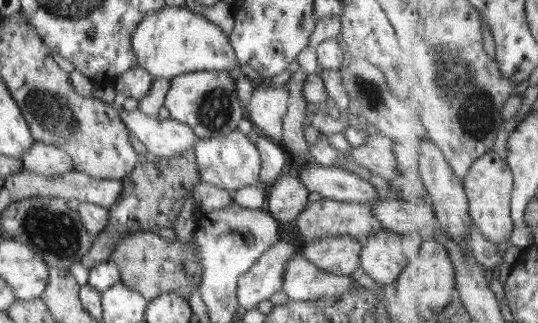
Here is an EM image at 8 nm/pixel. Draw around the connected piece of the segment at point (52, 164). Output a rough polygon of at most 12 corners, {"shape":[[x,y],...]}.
{"shape":[[35,142],[26,171],[56,176],[74,169],[66,149]]}

